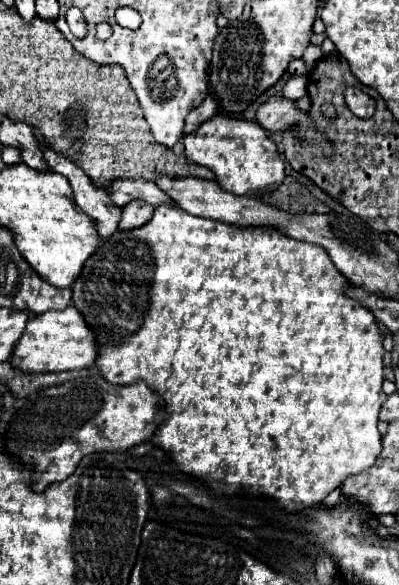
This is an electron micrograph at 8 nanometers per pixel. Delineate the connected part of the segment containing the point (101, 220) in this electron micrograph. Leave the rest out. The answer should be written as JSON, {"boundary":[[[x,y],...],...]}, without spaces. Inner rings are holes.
{"boundary":[[[44,149],[44,159],[48,161],[48,165],[52,165],[52,171],[68,177],[76,205],[94,221],[98,235],[102,239],[112,237],[118,229],[122,209],[110,199],[108,191],[92,185],[90,177],[72,161],[68,161],[64,155]]]}

